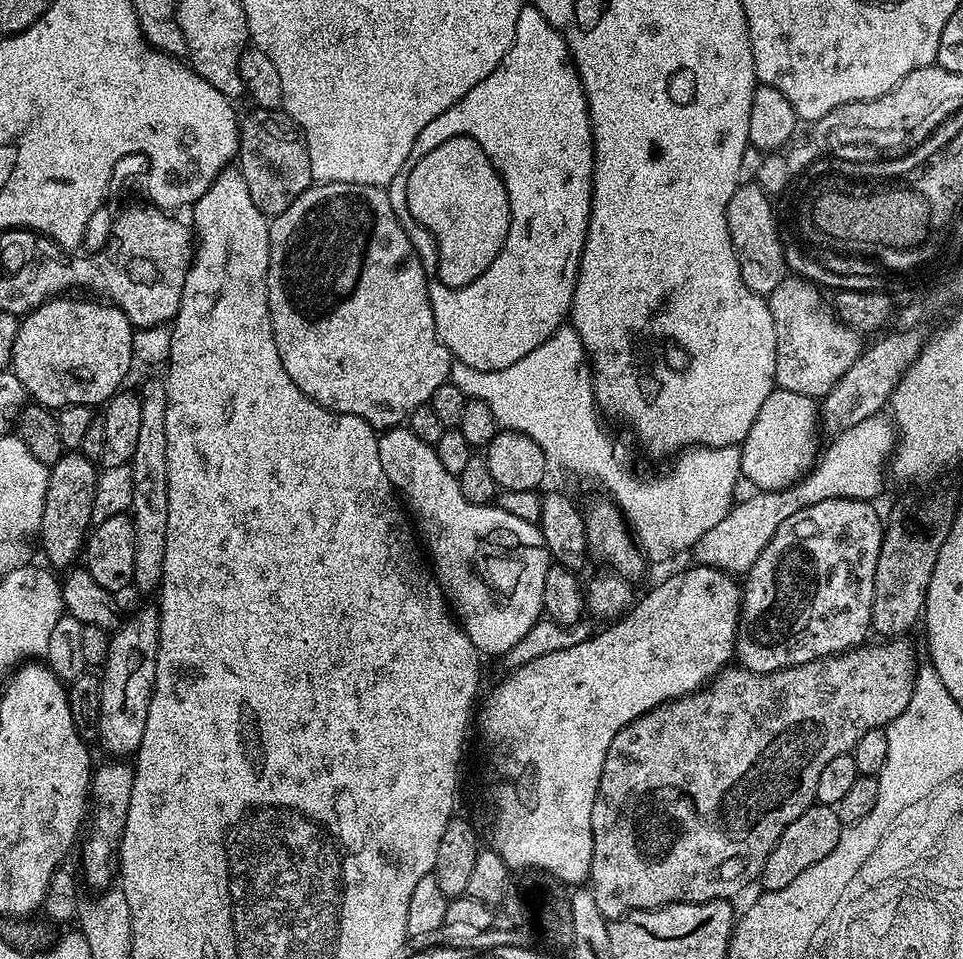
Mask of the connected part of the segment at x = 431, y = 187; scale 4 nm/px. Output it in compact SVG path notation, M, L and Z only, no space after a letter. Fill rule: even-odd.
M455 135L443 142L425 143L406 158L400 173L405 176L404 184L410 188L410 194L404 198L404 202L408 205L412 218L416 222L424 221L432 226L431 237L436 240L439 250L437 279L448 288L464 288L476 281L501 252L511 224L509 196L503 177L482 150L481 144L468 135ZM436 190L450 194L448 208L438 208L434 204L434 198L430 196L436 194Z

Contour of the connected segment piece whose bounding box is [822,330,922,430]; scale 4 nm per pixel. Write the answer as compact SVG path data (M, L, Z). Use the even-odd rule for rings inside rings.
M916 330L904 331L908 332L889 331L884 334L889 336L881 335L877 344L872 344L869 348L867 345L854 366L850 366L850 370L846 370L843 378L823 397L822 414L827 427L829 424L835 430L843 430L858 426L858 422L866 422L866 418L885 411L886 405L891 401L892 391L898 386L908 367L918 358L922 347L922 339L920 340Z

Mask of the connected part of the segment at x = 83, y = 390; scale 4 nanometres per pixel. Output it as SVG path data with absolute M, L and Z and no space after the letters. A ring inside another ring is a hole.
M53 298L44 301L44 303L37 306L37 308L32 309L31 312L27 313L27 315L20 320L20 329L16 331L16 337L14 338L14 350L12 351L10 371L16 375L18 382L22 382L25 393L27 393L35 403L42 404L49 410L67 408L69 404L87 404L89 406L103 405L115 392L121 391L123 384L120 383L127 378L128 371L134 367L134 361L132 359L132 334L134 326L128 321L126 314L122 314L122 310L114 307L113 304L101 302L96 298L88 298L92 300L68 299L72 298Z

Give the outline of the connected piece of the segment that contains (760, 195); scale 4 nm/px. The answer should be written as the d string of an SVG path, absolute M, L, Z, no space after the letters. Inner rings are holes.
M744 182L737 187L728 207L728 229L738 258L742 280L750 291L767 297L786 279L784 246L781 229L776 229L776 212L772 209L769 193L755 182Z

